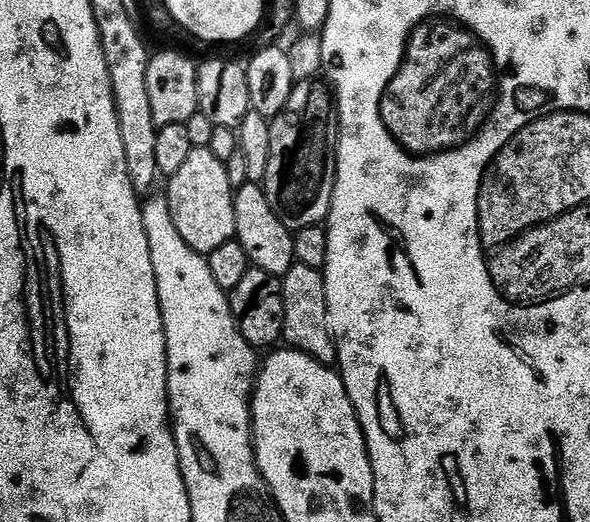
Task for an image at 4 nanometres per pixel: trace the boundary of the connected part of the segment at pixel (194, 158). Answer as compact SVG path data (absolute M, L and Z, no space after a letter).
M209 147L192 148L188 158L184 161L184 166L177 170L174 176L169 177L170 184L164 189L164 195L168 206L172 210L172 222L176 222L176 230L188 246L192 246L194 252L203 254L212 253L217 247L222 246L235 239L236 230L236 210L234 209L234 194L236 184L230 181L229 167L214 156Z

